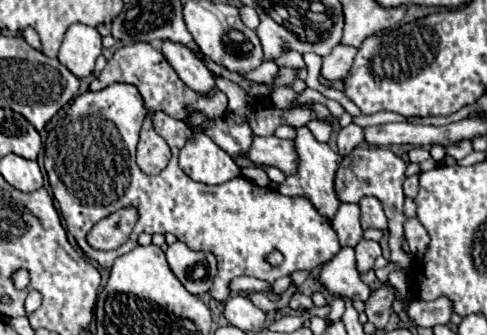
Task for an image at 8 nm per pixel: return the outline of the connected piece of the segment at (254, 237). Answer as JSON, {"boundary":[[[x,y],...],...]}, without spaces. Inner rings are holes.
{"boundary":[[[118,82],[98,92],[88,90],[78,94],[70,102],[62,124],[50,130],[46,140],[44,168],[64,216],[66,230],[74,236],[82,252],[102,268],[110,270],[118,256],[134,250],[140,232],[172,232],[190,250],[204,250],[216,256],[218,272],[210,294],[216,300],[226,300],[230,296],[228,282],[236,276],[274,282],[296,270],[314,270],[340,250],[334,228],[306,196],[284,196],[274,188],[260,188],[244,176],[218,186],[198,184],[188,178],[178,166],[178,150],[190,138],[192,128],[186,122],[174,120],[166,112],[154,112],[152,126],[162,138],[166,138],[172,150],[172,162],[168,162],[168,166],[156,176],[142,174],[136,164],[136,144],[146,116],[148,110],[138,88]],[[124,206],[140,210],[140,220],[134,226],[130,240],[112,252],[96,252],[90,248],[86,242],[88,230],[104,214],[112,214]],[[274,250],[284,254],[280,266],[266,262],[266,256]]]}

